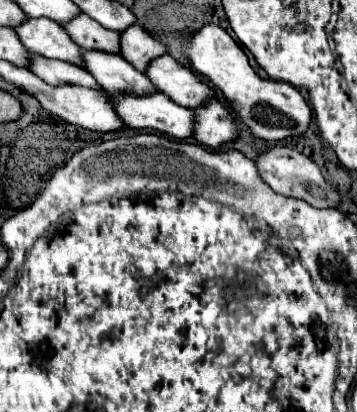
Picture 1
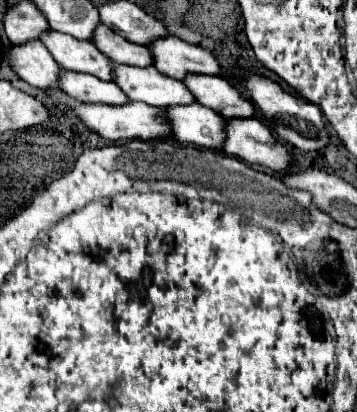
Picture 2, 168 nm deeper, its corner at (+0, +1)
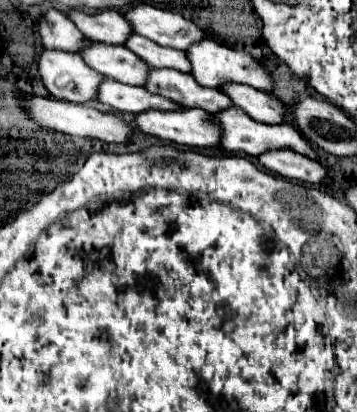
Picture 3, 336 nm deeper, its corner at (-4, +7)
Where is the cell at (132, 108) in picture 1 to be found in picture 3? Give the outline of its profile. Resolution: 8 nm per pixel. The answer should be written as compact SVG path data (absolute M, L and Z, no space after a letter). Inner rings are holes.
M230 107L222 113L212 115L220 127L222 127L222 147L226 151L244 151L252 157L258 157L260 153L272 151L272 149L294 149L300 155L306 155L310 159L316 159L324 165L324 159L320 159L320 155L316 153L316 149L302 137L302 133L298 133L290 123L280 123L280 125L266 125L266 123L258 123L254 121L248 113L244 113L240 107Z

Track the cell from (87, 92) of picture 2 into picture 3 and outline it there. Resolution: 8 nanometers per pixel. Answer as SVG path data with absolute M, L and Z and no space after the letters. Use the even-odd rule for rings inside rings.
M104 79L100 85L100 103L110 105L112 109L120 113L130 113L130 115L140 115L148 109L160 109L160 111L172 111L172 109L182 109L172 99L148 93L144 87L132 87L118 83L114 79Z

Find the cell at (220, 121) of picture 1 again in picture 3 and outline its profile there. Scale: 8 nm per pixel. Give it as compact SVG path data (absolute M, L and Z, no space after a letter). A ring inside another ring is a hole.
M280 149L280 151L268 151L264 155L258 157L260 163L286 177L286 179L292 179L292 181L298 181L298 183L308 183L308 185L320 185L326 181L328 173L324 171L324 167L318 163L318 161L312 161L292 149Z

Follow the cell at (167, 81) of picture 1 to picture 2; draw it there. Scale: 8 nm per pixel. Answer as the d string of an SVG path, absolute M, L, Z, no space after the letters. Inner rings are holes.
M188 73L182 83L188 87L188 91L194 95L194 99L210 107L222 117L252 117L254 105L226 79L218 75L200 75L200 73Z

